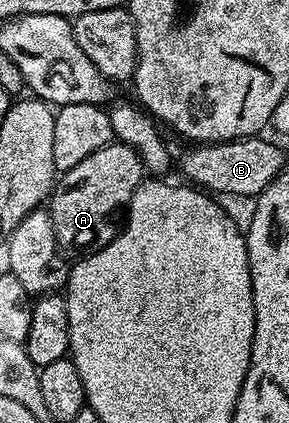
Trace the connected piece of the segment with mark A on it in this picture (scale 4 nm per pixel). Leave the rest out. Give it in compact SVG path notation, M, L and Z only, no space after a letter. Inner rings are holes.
M119 141L107 143L98 149L98 153L90 153L86 161L78 161L74 169L63 172L46 207L52 215L54 233L61 248L68 250L69 247L85 256L110 245L110 241L120 234L128 202L139 189L145 175L140 154L130 145Z

